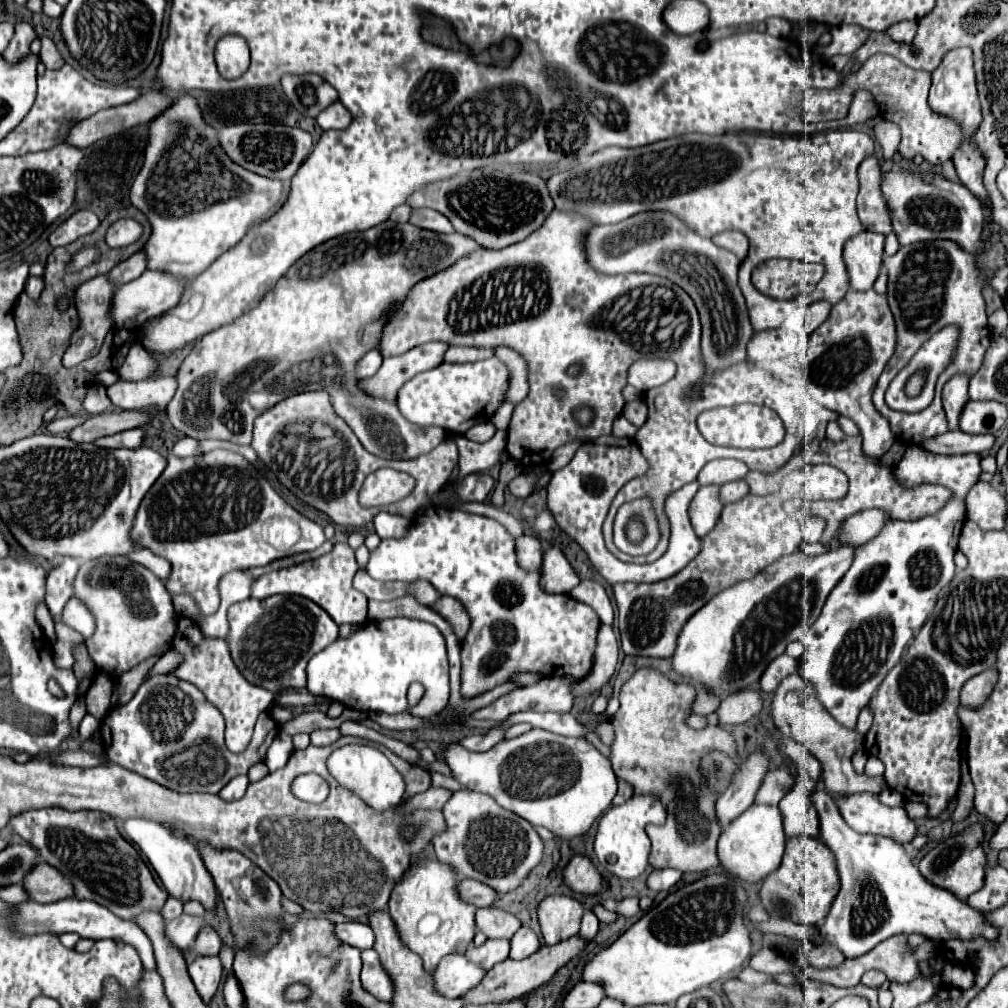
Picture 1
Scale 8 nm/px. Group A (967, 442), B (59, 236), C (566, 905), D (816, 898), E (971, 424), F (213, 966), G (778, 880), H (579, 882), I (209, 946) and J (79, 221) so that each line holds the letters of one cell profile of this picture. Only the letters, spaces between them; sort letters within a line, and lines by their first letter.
A
B J
C
D G
E
F
H
I

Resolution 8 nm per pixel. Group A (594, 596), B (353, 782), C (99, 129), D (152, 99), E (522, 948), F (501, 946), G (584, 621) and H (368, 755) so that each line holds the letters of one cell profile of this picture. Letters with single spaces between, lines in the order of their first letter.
A
B H
C D
E
F
G

